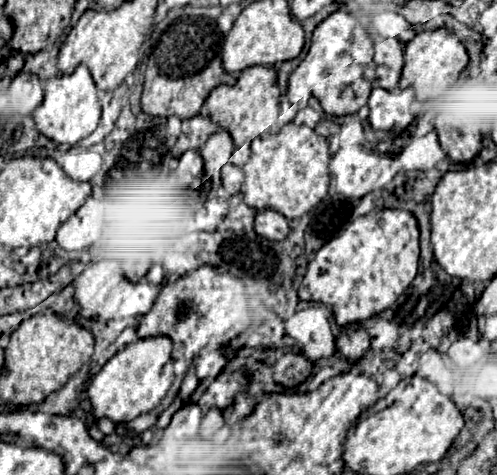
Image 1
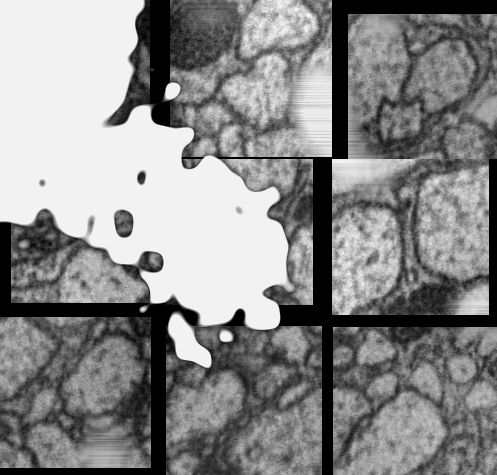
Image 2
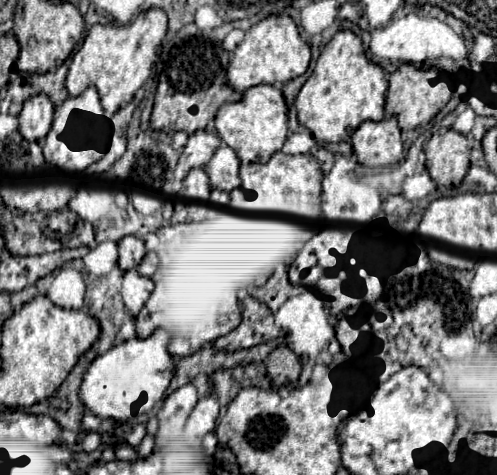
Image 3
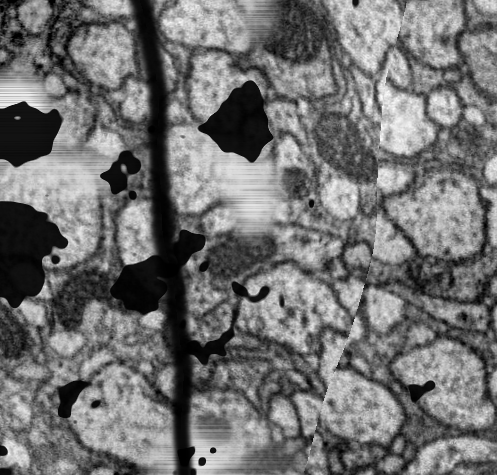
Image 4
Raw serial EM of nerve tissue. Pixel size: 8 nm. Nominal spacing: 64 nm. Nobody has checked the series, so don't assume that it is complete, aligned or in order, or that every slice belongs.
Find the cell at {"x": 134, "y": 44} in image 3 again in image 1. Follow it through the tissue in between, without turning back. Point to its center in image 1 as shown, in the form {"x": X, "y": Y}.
{"x": 109, "y": 43}

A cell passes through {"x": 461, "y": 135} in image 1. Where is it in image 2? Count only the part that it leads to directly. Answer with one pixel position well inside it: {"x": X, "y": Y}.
{"x": 467, "y": 148}

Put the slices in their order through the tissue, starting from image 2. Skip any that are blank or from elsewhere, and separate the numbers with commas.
2, 1, 4, 3

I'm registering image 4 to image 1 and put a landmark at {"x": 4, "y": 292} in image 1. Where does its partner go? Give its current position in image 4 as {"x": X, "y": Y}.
{"x": 468, "y": 303}

